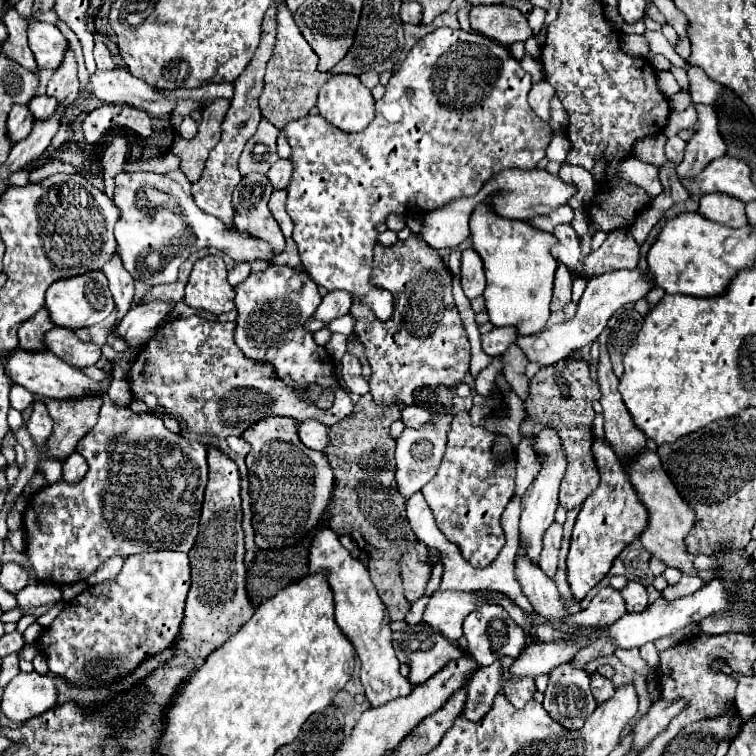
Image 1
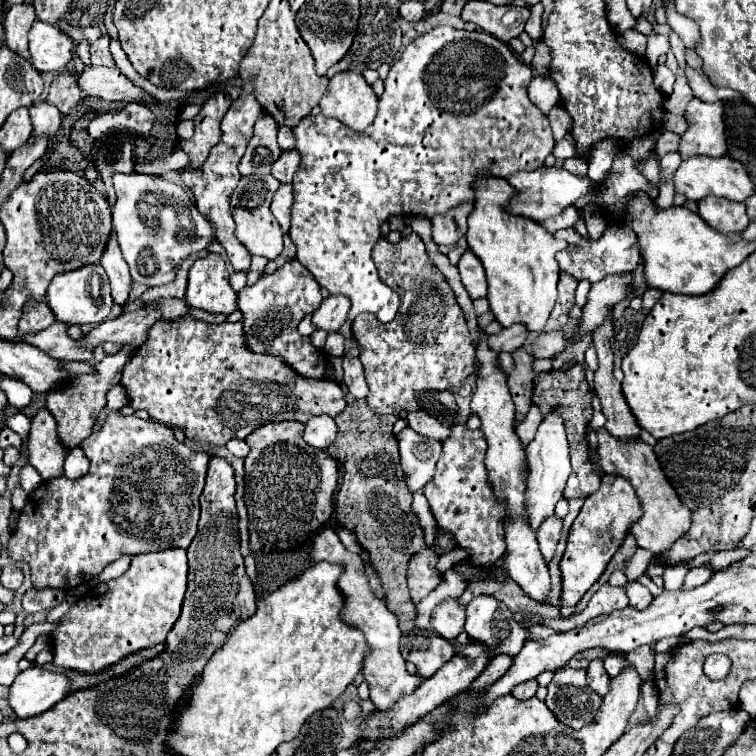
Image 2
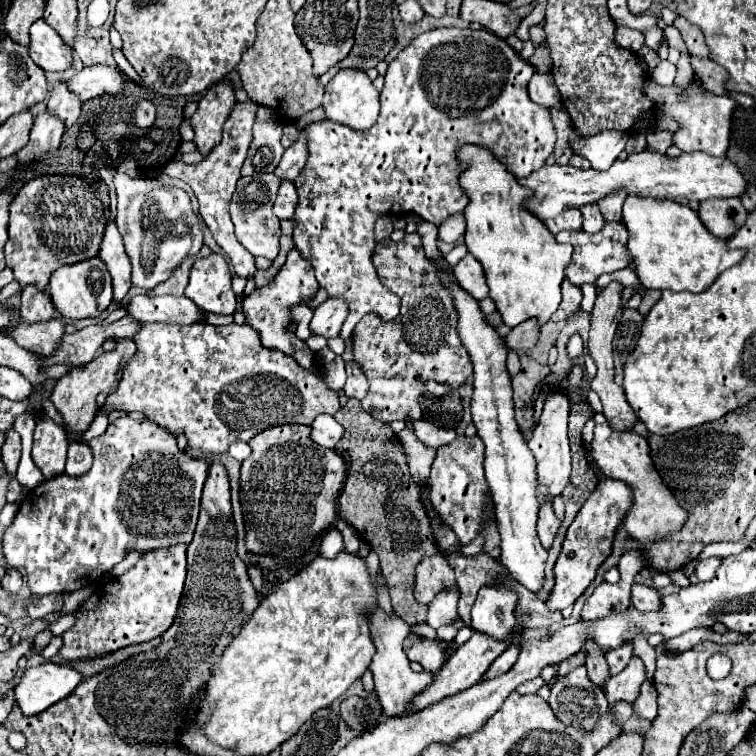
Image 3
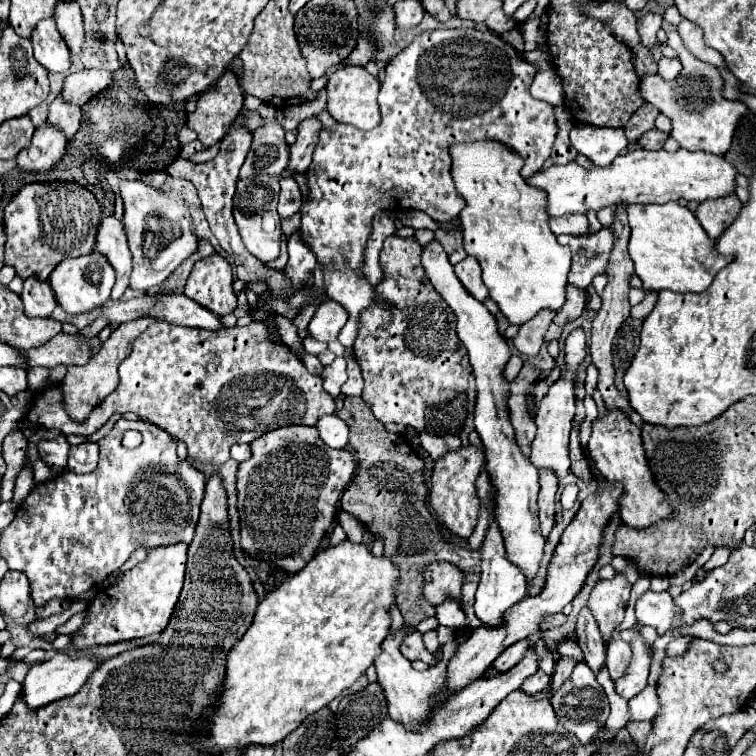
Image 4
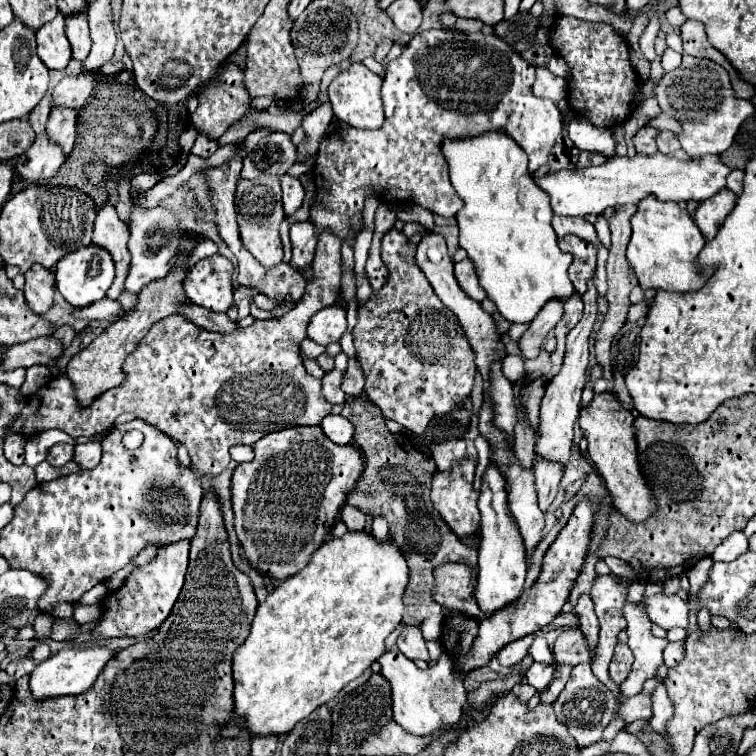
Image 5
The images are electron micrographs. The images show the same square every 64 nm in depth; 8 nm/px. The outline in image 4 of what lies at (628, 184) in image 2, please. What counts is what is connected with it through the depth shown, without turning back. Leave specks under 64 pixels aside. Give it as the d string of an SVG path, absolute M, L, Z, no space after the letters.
M610 204L610 206L598 210L598 218L600 218L602 226L610 226L610 224L612 224L612 220L614 220L614 216L616 216L616 214L614 214L616 210L618 210L618 204Z

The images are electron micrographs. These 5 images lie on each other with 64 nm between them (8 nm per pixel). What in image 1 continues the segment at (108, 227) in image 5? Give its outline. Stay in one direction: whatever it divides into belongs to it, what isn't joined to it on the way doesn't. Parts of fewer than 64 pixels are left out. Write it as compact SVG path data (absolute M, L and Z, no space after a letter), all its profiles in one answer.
M118 254L108 264L104 264L102 272L108 278L108 288L116 302L116 310L118 310L116 322L118 322L134 304L134 278L124 270Z

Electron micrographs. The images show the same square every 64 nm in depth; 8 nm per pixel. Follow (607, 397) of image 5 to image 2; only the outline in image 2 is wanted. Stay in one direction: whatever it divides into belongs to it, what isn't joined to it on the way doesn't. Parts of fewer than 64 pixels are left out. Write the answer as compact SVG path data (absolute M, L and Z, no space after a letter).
M604 428L598 430L596 434L598 434L596 456L598 456L602 470L608 474L622 474L636 490L636 496L644 510L644 516L632 526L632 534L634 534L638 546L644 550L650 550L656 556L668 552L672 548L672 544L680 536L684 536L684 532L688 532L688 528L692 524L692 512L680 502L676 490L666 480L656 456L654 456L652 446L648 446L642 440L620 442L614 436L610 436Z

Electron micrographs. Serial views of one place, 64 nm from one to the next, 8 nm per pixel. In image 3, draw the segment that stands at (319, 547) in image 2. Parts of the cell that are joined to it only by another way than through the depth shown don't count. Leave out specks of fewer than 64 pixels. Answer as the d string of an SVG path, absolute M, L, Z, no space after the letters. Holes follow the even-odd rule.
M330 528L330 530L322 536L318 556L324 556L324 558L336 558L340 552L344 552L342 536L340 536L340 532L338 532L336 528ZM376 606L370 614L368 614L368 624L370 624L370 636L372 642L376 646L376 654L368 666L368 670L372 672L374 678L374 692L376 698L380 700L382 710L388 716L402 716L404 714L404 704L416 696L418 692L424 690L424 686L428 686L434 680L432 672L412 672L410 670L410 662L406 658L403 650L403 642L405 638L411 633L410 626L400 620L396 614L386 614L380 606Z

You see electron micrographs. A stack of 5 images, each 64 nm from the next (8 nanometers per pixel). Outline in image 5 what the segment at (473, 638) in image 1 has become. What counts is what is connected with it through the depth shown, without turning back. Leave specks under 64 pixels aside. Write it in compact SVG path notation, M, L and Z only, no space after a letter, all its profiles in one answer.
M490 462L484 474L478 508L482 514L482 538L480 538L480 550L478 550L480 572L478 572L478 586L476 586L474 598L478 602L478 608L486 616L492 616L496 610L508 606L522 594L524 578L528 570L528 564L524 564L524 548L520 548L520 536L516 532L516 524L512 524L512 516L508 516L504 476L500 474L494 462Z

